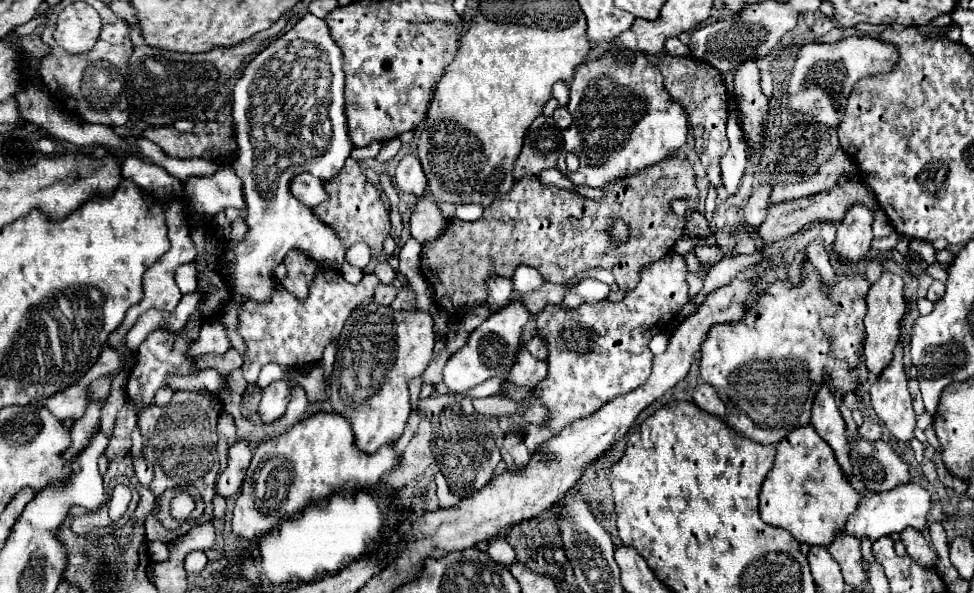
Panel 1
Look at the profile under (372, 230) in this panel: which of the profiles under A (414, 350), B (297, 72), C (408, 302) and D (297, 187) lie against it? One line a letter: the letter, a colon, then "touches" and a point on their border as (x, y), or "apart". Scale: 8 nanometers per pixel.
A: apart
B: touches (329, 227)
C: apart
D: touches (325, 193)

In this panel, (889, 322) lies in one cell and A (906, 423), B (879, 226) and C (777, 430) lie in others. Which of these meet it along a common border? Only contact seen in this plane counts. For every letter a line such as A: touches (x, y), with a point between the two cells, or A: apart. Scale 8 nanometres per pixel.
A: touches (892, 357)
B: apart
C: touches (864, 315)

